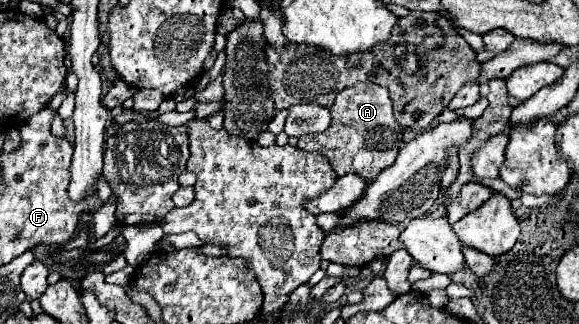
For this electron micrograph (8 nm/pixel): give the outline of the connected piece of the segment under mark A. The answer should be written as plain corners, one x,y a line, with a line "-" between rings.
360,82
356,86
344,88
330,106
330,116
332,122
326,132
300,136
296,146
300,150
324,154
336,176
358,174
364,180
374,180
386,166
396,160
402,144
402,128
392,114
388,90
372,82

